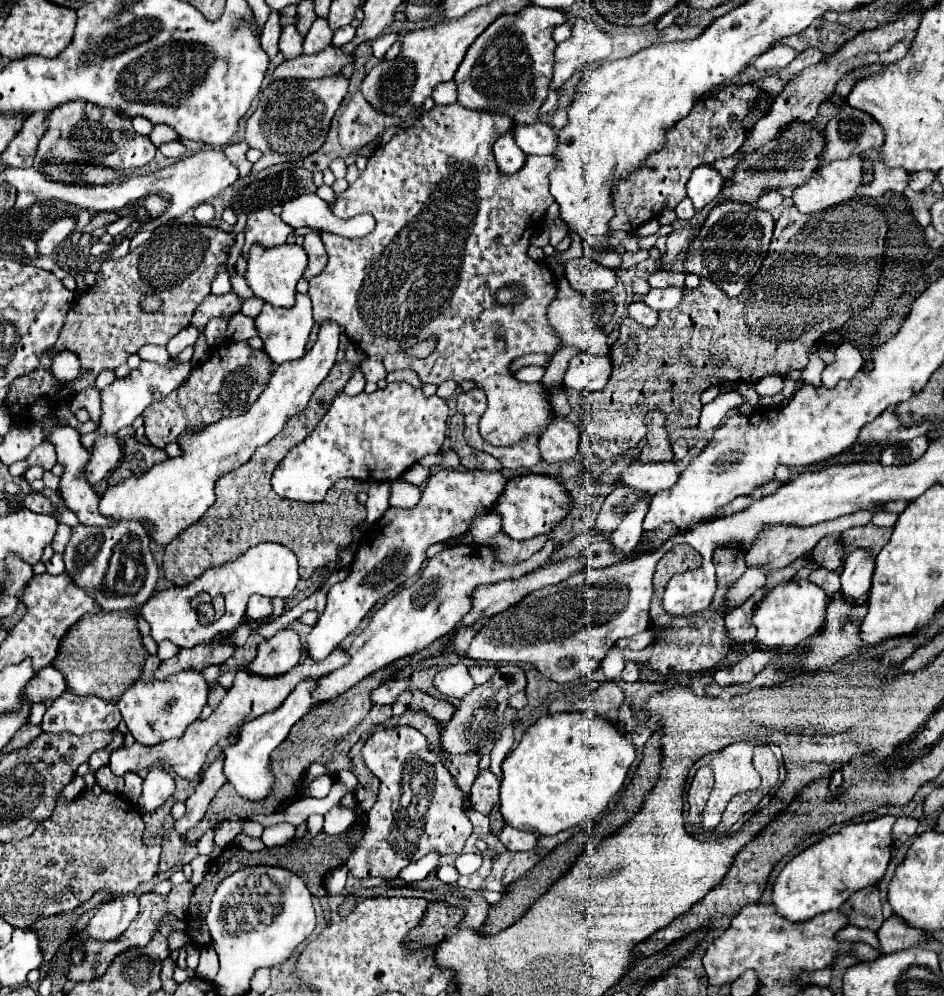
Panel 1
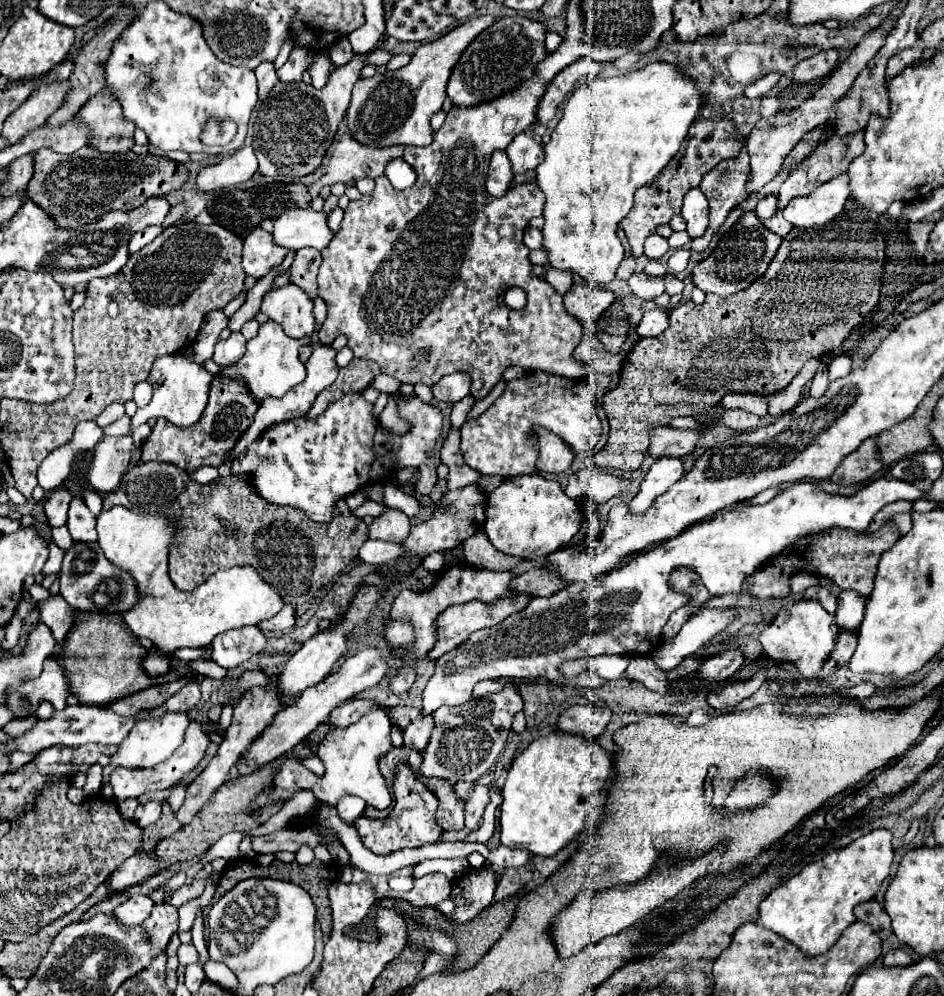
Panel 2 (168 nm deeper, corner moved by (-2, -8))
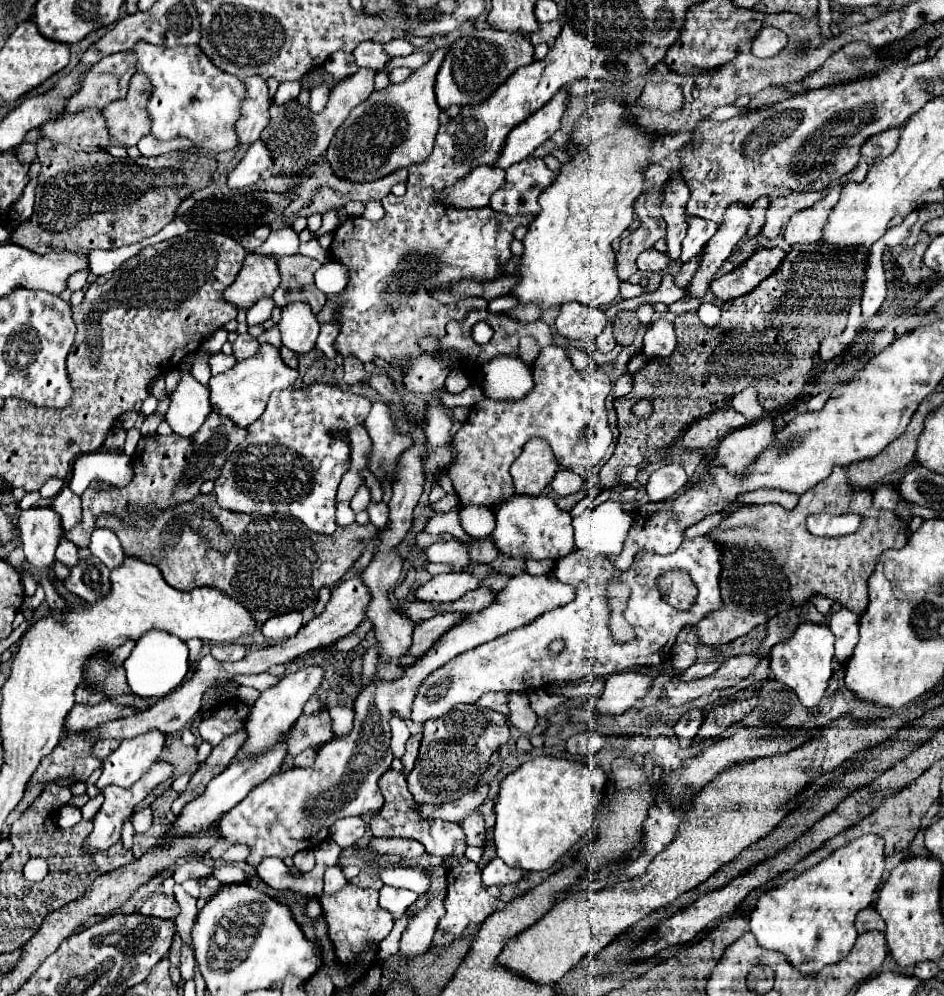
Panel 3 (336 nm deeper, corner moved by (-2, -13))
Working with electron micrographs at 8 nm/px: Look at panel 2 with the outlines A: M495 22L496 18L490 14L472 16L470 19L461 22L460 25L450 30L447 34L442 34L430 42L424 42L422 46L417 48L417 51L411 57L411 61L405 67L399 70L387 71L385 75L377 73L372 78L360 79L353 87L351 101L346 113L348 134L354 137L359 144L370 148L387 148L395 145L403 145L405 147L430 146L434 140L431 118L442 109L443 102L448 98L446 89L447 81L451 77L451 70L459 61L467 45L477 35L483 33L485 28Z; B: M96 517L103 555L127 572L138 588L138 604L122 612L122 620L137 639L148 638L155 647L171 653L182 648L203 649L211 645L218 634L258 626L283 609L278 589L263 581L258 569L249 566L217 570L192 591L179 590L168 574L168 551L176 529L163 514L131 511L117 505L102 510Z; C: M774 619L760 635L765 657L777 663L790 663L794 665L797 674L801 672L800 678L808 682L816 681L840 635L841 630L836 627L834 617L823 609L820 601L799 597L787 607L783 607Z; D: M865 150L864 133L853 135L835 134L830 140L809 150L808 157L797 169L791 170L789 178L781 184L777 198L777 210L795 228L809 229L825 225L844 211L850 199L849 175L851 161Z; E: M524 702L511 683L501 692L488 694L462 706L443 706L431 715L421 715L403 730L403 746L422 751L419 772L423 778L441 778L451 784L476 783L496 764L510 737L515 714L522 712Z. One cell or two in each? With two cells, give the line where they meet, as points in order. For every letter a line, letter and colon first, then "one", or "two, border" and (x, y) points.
A: one
B: one
C: one
D: two, border (846, 173), (841, 173), (828, 179), (806, 195), (793, 198), (782, 211)
E: two, border (430, 715), (433, 727), (422, 751)

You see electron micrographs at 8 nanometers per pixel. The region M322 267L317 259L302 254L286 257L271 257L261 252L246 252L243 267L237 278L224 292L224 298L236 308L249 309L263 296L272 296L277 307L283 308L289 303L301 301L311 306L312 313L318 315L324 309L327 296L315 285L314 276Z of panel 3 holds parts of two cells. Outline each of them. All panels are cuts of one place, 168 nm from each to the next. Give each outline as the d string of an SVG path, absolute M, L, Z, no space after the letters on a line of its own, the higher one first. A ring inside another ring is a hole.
M246 252L237 278L224 292L236 308L249 309L263 296L272 296L281 281L278 258L261 252Z
M302 254L278 258L281 281L272 293L277 307L301 301L311 306L318 315L324 309L327 296L315 285L314 276L322 264L317 259Z

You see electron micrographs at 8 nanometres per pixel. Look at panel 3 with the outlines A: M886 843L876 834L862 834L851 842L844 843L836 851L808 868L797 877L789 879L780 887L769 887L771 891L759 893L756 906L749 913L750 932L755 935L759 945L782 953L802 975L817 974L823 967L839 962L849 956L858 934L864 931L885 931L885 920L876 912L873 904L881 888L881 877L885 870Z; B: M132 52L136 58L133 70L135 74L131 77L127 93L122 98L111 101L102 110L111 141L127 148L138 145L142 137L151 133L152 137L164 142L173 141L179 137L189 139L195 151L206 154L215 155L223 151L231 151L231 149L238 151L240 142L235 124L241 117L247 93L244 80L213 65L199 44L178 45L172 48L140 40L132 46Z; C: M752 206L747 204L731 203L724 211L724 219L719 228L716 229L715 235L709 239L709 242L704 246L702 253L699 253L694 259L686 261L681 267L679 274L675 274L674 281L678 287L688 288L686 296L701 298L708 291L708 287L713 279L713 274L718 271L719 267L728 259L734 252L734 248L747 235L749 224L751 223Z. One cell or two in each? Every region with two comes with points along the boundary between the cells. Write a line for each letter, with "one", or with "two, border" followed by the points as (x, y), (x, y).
A: two, border (872, 905), (863, 908), (855, 916), (853, 923), (857, 934)
B: two, border (135, 73), (144, 75), (151, 87), (150, 95), (145, 104), (150, 132)
C: two, border (703, 251), (699, 259), (698, 269), (691, 276), (688, 287)

